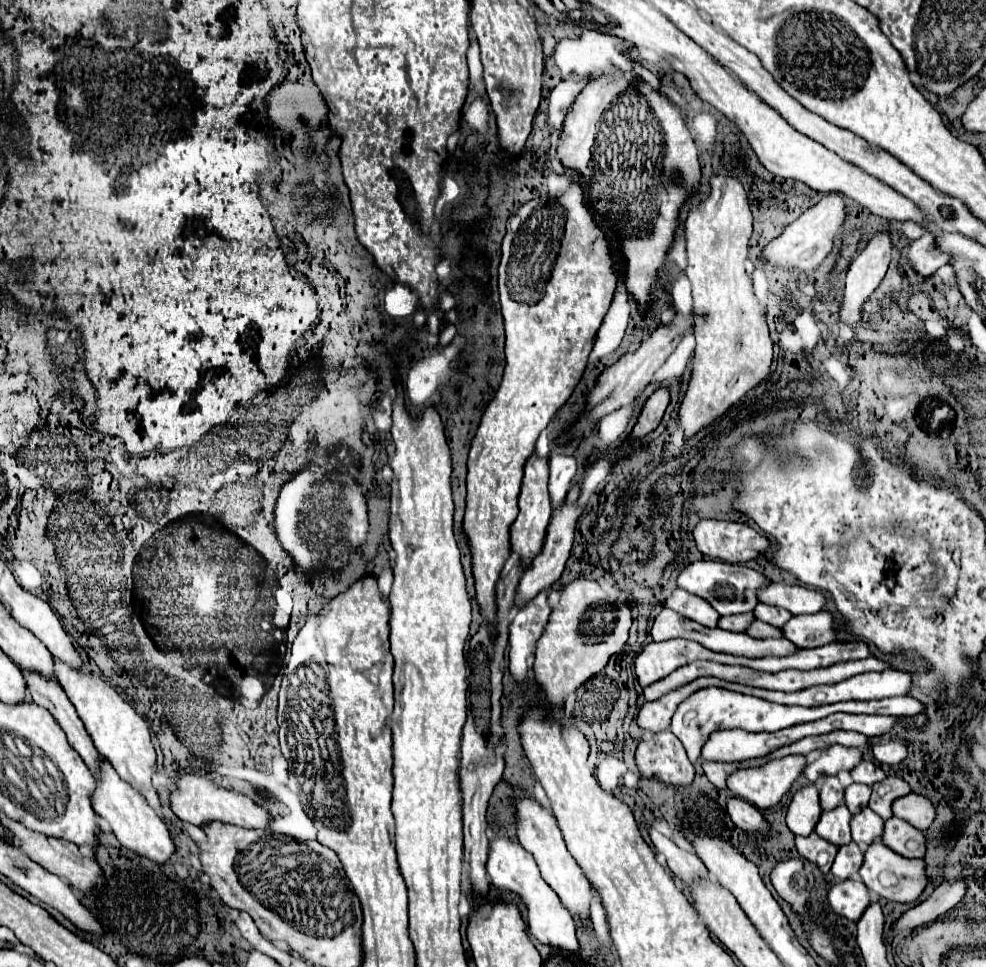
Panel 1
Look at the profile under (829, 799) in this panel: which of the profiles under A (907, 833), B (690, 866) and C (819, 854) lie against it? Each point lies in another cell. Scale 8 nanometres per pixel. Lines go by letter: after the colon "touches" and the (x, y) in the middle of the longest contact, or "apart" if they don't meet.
A: apart
B: apart
C: apart

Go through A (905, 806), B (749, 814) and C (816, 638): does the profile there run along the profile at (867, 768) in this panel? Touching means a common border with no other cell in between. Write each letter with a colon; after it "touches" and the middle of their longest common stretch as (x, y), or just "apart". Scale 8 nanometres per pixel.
A: apart
B: apart
C: apart

